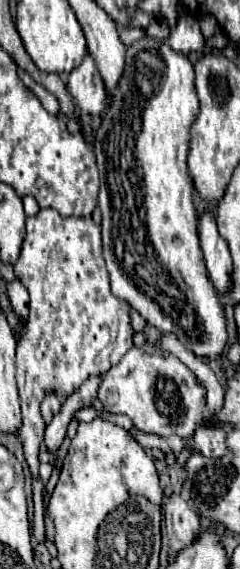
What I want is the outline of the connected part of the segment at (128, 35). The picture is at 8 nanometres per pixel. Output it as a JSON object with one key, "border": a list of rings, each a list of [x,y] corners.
{"border":[[[124,27],[119,30],[119,36],[125,46],[132,45],[146,35],[144,28],[129,28]]]}

